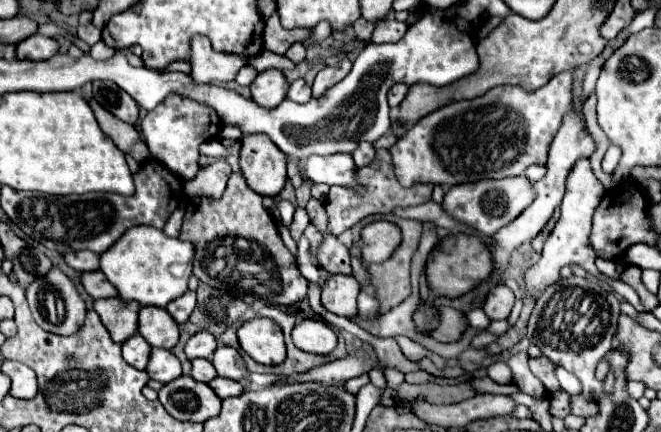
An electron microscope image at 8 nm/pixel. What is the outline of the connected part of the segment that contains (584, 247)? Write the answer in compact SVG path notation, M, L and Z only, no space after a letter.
M580 159L574 167L572 167L572 173L568 175L566 179L566 195L562 199L562 215L560 219L556 221L552 233L548 235L546 243L544 243L544 249L540 253L540 259L526 269L524 273L524 283L526 283L526 293L530 299L538 299L550 285L554 285L558 279L560 279L560 269L564 265L578 265L582 269L586 269L590 275L606 281L616 293L620 293L630 305L634 305L638 311L644 311L644 307L640 305L640 299L636 295L636 291L632 291L624 281L618 281L618 279L612 279L612 277L606 277L604 273L598 271L598 267L594 265L596 261L596 253L594 249L590 247L590 227L592 227L592 215L596 211L596 207L600 205L602 201L602 195L604 195L604 185L596 179L596 175L592 173L590 169L590 161L588 159Z

